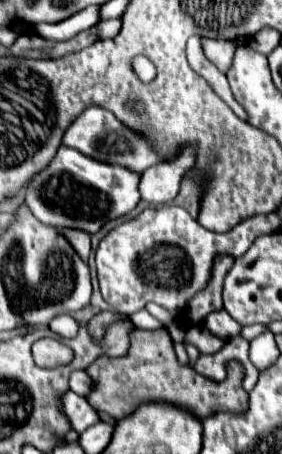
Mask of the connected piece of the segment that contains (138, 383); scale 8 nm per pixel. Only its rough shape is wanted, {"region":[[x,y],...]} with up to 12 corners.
{"region":[[165,328],[97,358],[87,402],[115,420],[163,400],[207,418],[245,410],[243,366],[223,382],[177,362]]}

